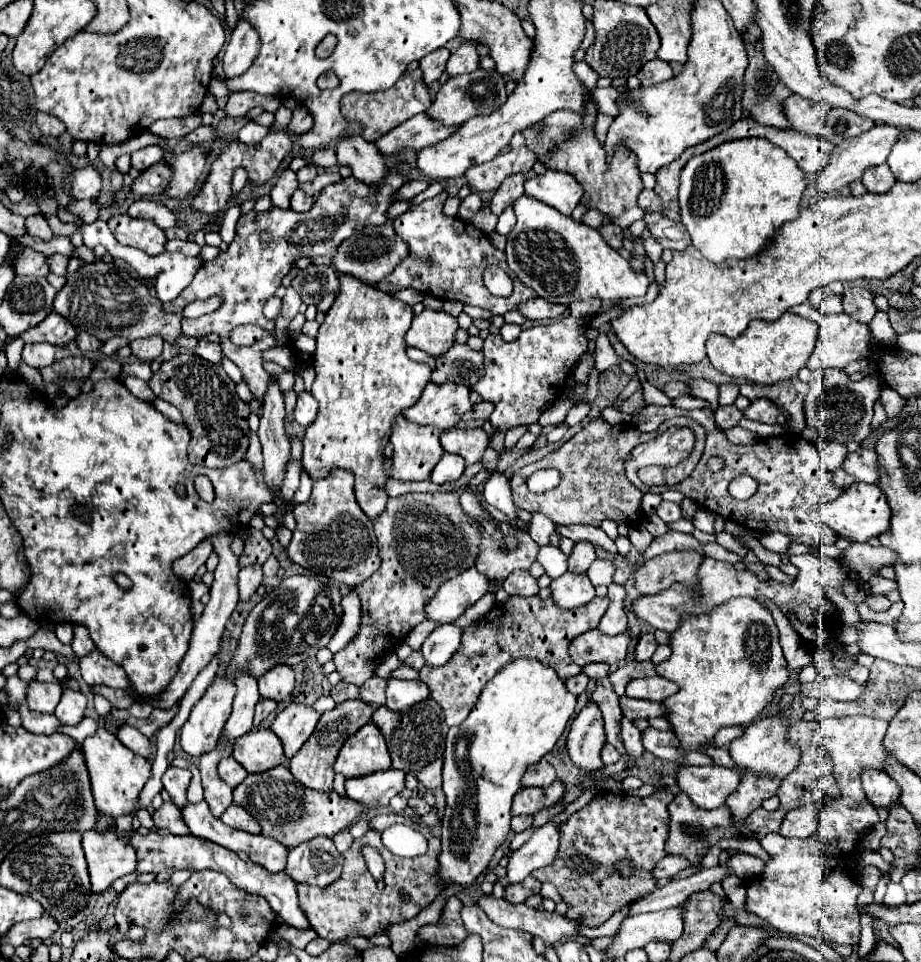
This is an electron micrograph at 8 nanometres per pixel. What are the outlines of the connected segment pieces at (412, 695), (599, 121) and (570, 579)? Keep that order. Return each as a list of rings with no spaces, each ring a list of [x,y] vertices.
[[[390,677],[386,683],[386,707],[392,711],[406,709],[408,705],[424,701],[428,697],[428,687],[422,681],[406,681]]]
[[[598,113],[598,115],[596,115],[594,131],[596,131],[596,139],[598,139],[600,143],[605,141],[606,131],[608,131],[608,127],[610,127],[610,123],[612,123],[612,121],[614,121],[614,119],[612,119],[610,115],[604,115],[604,113]]]
[[[564,573],[562,577],[554,579],[552,585],[552,599],[562,609],[574,609],[580,605],[590,603],[596,597],[594,585],[590,583],[586,573]]]

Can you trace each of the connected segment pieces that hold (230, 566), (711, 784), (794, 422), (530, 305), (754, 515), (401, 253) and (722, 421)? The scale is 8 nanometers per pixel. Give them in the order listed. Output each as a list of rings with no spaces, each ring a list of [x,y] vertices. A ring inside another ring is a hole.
[[[220,533],[220,537],[210,537],[210,541],[214,545],[214,551],[220,555],[220,563],[218,563],[218,567],[214,571],[214,583],[210,587],[210,597],[212,599],[208,601],[206,609],[204,609],[204,615],[194,623],[194,633],[192,633],[192,639],[190,639],[190,649],[184,655],[184,661],[180,663],[178,673],[174,675],[174,679],[170,681],[170,685],[164,689],[164,693],[146,699],[152,707],[158,707],[158,709],[170,709],[172,705],[176,705],[176,703],[182,701],[184,693],[188,691],[188,687],[192,685],[192,681],[196,679],[196,675],[218,653],[220,641],[222,641],[222,633],[224,633],[224,627],[226,627],[226,621],[230,619],[232,611],[238,605],[238,571],[240,571],[240,567],[238,567],[238,557],[230,551],[230,537]]]
[[[720,765],[704,767],[680,767],[676,779],[682,791],[702,809],[722,807],[740,785],[740,773]]]
[[[792,379],[792,381],[782,381],[776,383],[772,387],[760,387],[760,385],[750,385],[744,383],[740,385],[740,395],[748,398],[750,401],[758,399],[758,397],[768,397],[772,401],[776,401],[780,407],[783,407],[788,418],[788,426],[791,431],[800,433],[804,429],[804,397],[808,393],[808,383],[802,383],[800,379]]]
[[[536,297],[536,299],[532,299],[532,301],[520,303],[520,305],[518,305],[518,311],[520,311],[526,319],[536,321],[536,319],[554,319],[554,317],[558,317],[560,313],[564,313],[566,307],[564,307],[564,305],[552,305],[552,303],[544,301],[544,299]]]
[[[646,405],[638,415],[636,427],[640,431],[654,431],[654,429],[658,429],[660,423],[664,423],[670,417],[678,417],[678,415],[692,417],[706,429],[706,449],[704,449],[704,455],[702,455],[698,467],[694,469],[694,473],[686,481],[676,485],[674,489],[682,491],[686,497],[690,497],[698,505],[710,509],[712,513],[722,515],[726,521],[732,521],[736,525],[754,529],[754,531],[762,531],[762,533],[766,533],[766,529],[782,531],[792,541],[804,543],[808,547],[818,545],[818,543],[832,545],[836,541],[836,535],[824,523],[818,521],[818,505],[834,501],[844,489],[840,489],[832,483],[832,473],[822,467],[818,449],[814,443],[802,439],[796,433],[782,433],[776,437],[758,439],[752,445],[734,445],[716,427],[710,409],[684,411],[678,407]],[[710,457],[720,457],[724,461],[724,467],[720,473],[712,473],[708,469]],[[740,475],[750,475],[752,479],[758,481],[758,491],[746,501],[732,499],[728,493],[728,483]]]
[[[390,223],[366,225],[364,229],[356,231],[350,239],[340,243],[340,249],[336,249],[336,255],[332,257],[332,267],[342,275],[352,275],[370,287],[376,287],[376,283],[388,273],[392,273],[394,265],[398,265],[398,261],[402,261],[406,255],[408,247],[404,241],[400,241],[400,237],[396,237]]]
[[[726,405],[726,407],[718,407],[718,409],[716,409],[716,423],[718,423],[722,429],[736,427],[740,419],[742,419],[742,411],[736,409],[736,405]]]

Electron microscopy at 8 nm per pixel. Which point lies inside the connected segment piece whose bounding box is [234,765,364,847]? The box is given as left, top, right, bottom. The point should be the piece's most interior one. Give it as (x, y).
(288, 811)

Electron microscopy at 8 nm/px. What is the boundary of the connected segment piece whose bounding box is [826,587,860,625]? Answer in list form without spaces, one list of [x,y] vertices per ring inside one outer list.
[[[826,587],[826,595],[828,599],[838,607],[840,615],[842,615],[842,621],[846,625],[856,625],[856,621],[860,619],[858,611],[856,611],[856,603],[852,603],[842,595],[840,592],[832,589],[831,587]]]

